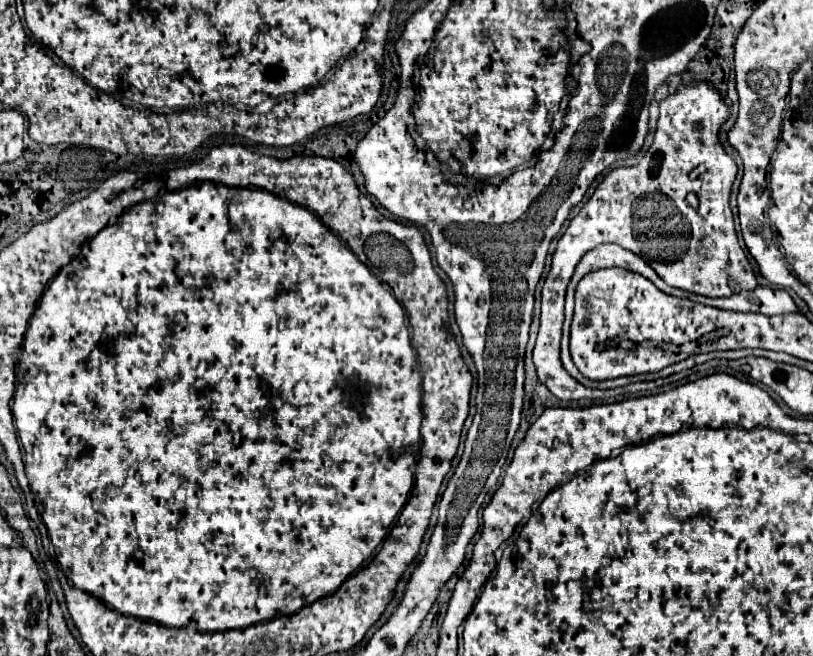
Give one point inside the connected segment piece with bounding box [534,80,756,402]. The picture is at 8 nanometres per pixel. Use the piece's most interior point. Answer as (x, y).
(643, 208)

